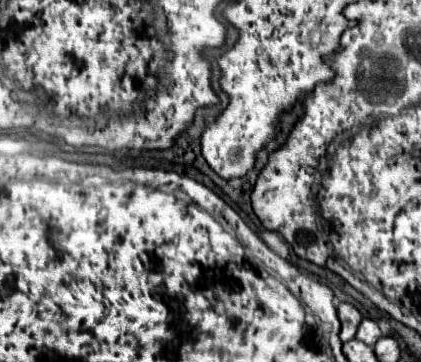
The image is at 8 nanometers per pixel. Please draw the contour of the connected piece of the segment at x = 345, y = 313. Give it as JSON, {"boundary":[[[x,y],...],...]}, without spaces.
{"boundary":[[[340,303],[338,305],[338,317],[340,317],[340,323],[342,323],[340,339],[342,339],[342,343],[346,343],[346,341],[354,339],[356,329],[358,329],[358,325],[362,321],[362,313],[350,303]]]}

